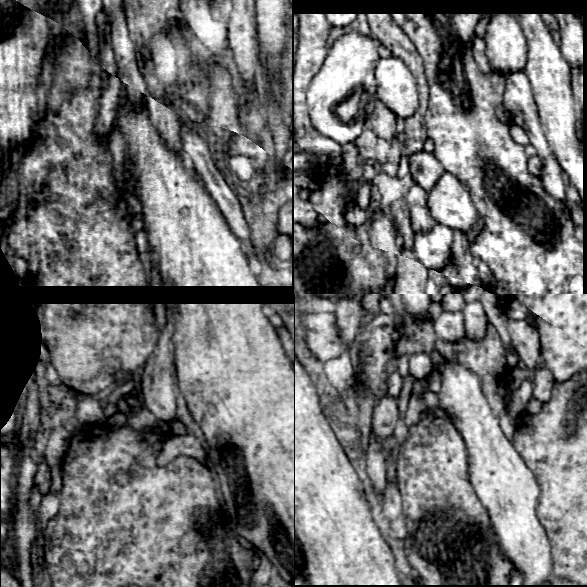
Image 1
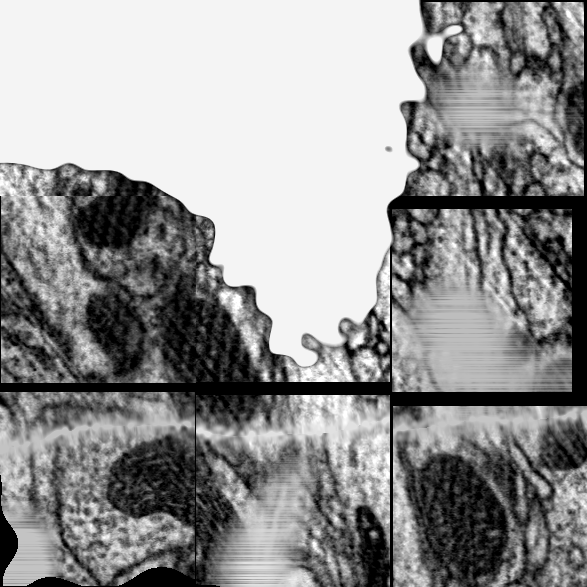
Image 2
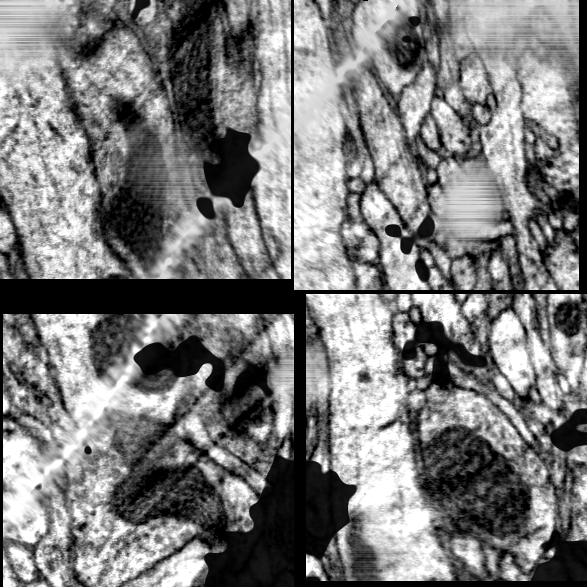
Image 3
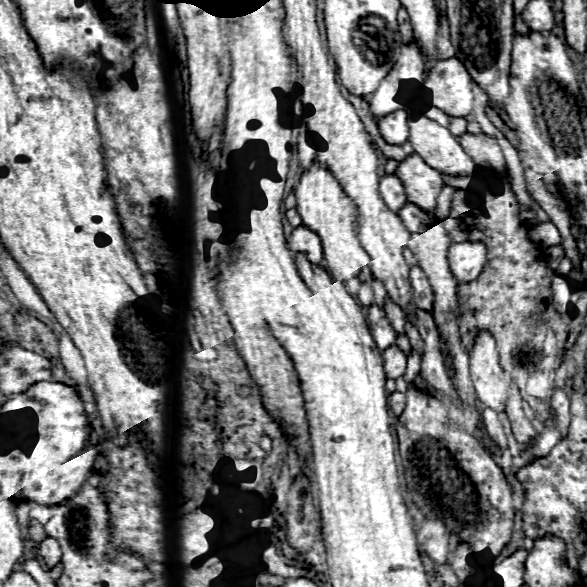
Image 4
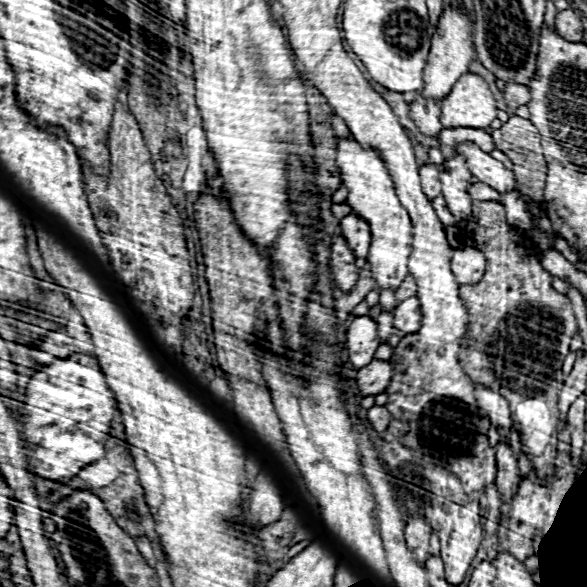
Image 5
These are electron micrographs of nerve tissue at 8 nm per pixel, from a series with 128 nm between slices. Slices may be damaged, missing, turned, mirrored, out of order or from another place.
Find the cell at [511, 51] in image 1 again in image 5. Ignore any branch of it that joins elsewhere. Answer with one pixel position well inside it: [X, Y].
[472, 105]

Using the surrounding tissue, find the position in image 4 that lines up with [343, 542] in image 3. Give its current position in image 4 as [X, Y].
[332, 566]

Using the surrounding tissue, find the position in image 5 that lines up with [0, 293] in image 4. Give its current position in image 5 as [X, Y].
[12, 262]

